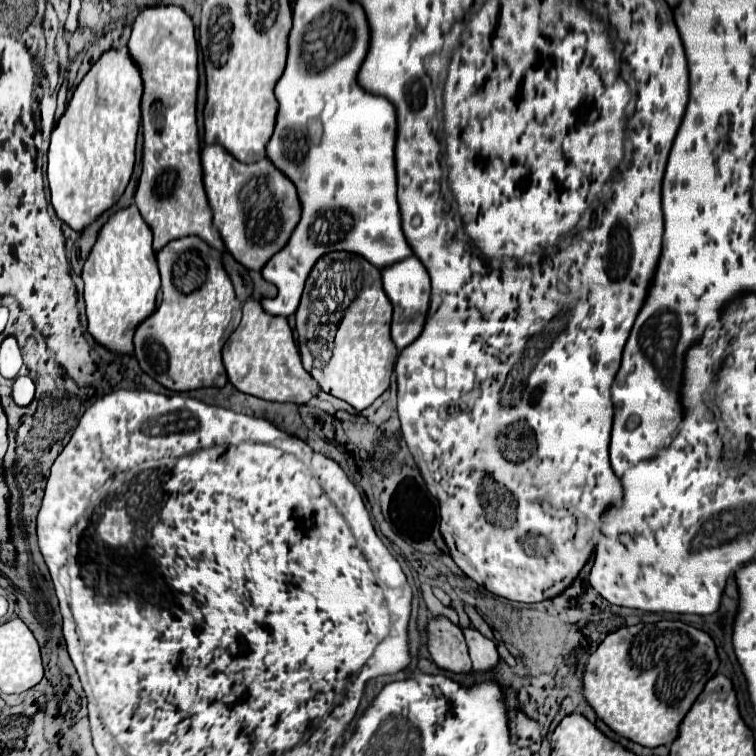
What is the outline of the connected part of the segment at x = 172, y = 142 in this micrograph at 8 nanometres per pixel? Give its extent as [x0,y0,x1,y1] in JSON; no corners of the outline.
[128,6,226,252]

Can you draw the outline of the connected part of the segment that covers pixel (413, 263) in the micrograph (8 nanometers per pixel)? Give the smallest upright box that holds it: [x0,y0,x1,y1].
[382,256,430,350]

